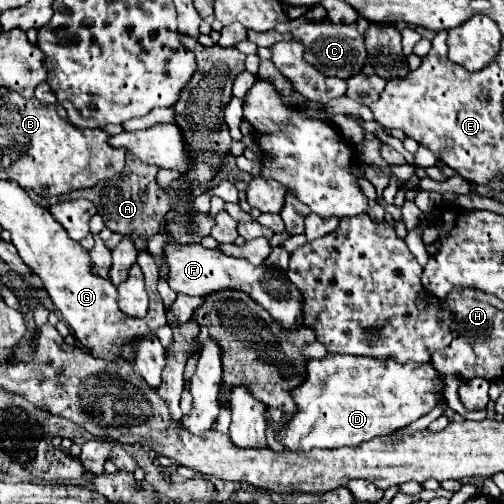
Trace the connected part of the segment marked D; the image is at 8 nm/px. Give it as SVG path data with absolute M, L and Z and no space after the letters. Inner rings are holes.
M326 355L324 359L308 359L308 369L304 381L292 389L296 403L294 415L276 427L266 411L266 423L272 425L278 441L290 451L308 453L314 447L318 449L338 449L338 447L358 447L364 441L370 441L378 435L390 435L418 417L426 415L438 401L444 383L430 363L396 363L394 359L378 361L370 357L352 357L352 355Z

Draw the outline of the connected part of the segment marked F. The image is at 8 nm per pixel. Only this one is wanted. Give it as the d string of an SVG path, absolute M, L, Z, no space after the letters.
M158 233L146 241L146 251L156 261L166 261L168 265L168 285L176 293L184 295L206 295L220 289L240 289L246 291L256 303L260 303L282 327L304 325L302 307L300 307L300 291L290 283L286 275L276 275L272 267L260 265L254 267L244 259L234 259L222 255L218 249L206 249L202 245L182 245L172 243L172 235Z

